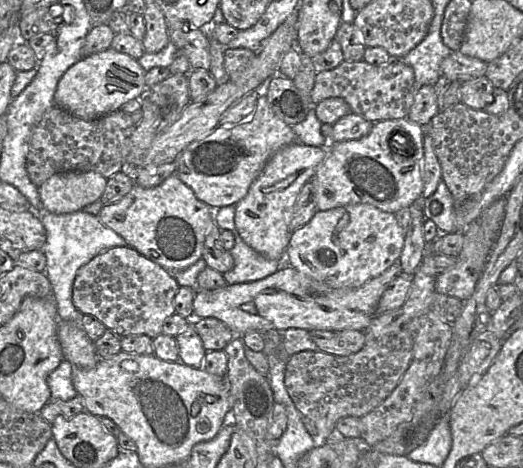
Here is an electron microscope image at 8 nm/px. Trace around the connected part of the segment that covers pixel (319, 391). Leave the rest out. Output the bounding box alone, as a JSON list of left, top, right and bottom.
[284,244,436,447]

